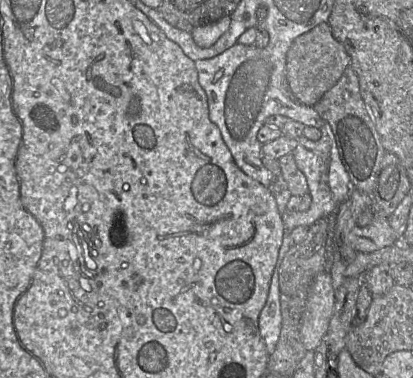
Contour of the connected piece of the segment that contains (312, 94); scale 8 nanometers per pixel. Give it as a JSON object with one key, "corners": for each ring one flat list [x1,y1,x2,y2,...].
{"corners":[[320,23,298,36,287,52,286,77,289,88,297,101,313,107,335,85,350,62,350,56,333,37,328,23]]}

